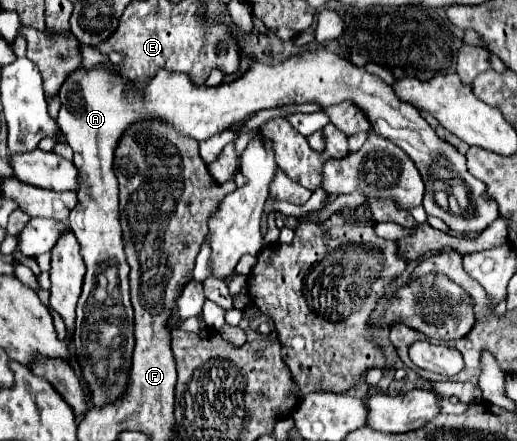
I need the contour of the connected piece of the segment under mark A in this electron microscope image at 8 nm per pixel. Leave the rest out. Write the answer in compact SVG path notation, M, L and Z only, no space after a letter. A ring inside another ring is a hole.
M315 49L315 51L305 51L305 53L297 53L293 57L289 57L283 65L271 67L271 65L261 65L261 63L251 63L249 71L231 81L231 83L223 83L217 87L207 87L207 85L193 85L193 81L181 73L167 73L167 71L159 71L145 87L143 91L133 91L131 85L125 85L121 75L111 75L109 71L105 71L103 67L91 69L91 71L83 71L77 69L73 71L65 85L59 91L59 99L61 99L61 111L57 117L57 125L61 125L61 133L65 135L67 145L73 149L73 163L77 163L81 177L83 177L83 189L77 191L79 197L79 205L77 209L73 209L71 213L71 229L81 245L81 255L85 259L87 265L87 275L83 281L83 293L77 301L77 321L75 321L75 333L73 333L73 345L75 345L75 357L79 361L81 373L89 385L89 393L91 393L91 401L93 405L101 407L105 403L111 403L115 399L119 399L127 387L129 381L129 369L131 369L131 355L133 355L133 307L131 307L131 297L129 297L129 265L125 261L125 251L123 251L123 239L121 239L121 225L119 225L119 189L117 189L117 179L113 175L113 153L117 147L119 137L123 135L123 131L141 121L141 119L161 119L167 125L171 125L173 129L197 139L197 141L205 141L215 133L221 133L223 129L229 127L237 127L237 123L241 123L247 115L251 117L253 113L261 111L261 109L273 109L273 107L283 107L283 105L293 105L293 103L319 103L321 107L329 107L329 105L337 105L341 101L353 101L359 109L365 111L365 115L369 117L373 131L383 135L385 139L391 139L397 147L401 147L417 165L423 181L425 181L425 197L423 197L423 209L429 215L435 215L439 219L443 219L447 223L449 229L461 233L461 235L475 235L481 233L483 229L487 229L497 217L499 217L499 207L495 201L487 199L487 189L485 183L475 179L465 165L465 155L459 153L453 145L449 145L447 141L439 139L437 133L431 129L431 125L421 117L421 113L417 111L417 107L401 101L393 89L381 81L377 75L367 73L363 67L355 67L349 59L343 59L327 49ZM439 155L449 163L449 169L453 171L455 177L459 177L467 191L469 191L469 201L471 207L475 207L475 213L471 211L469 217L461 217L461 215L453 215L449 211L443 211L435 199L433 199L433 179L431 179L431 165L439 159ZM115 277L115 283L109 285L109 279Z

